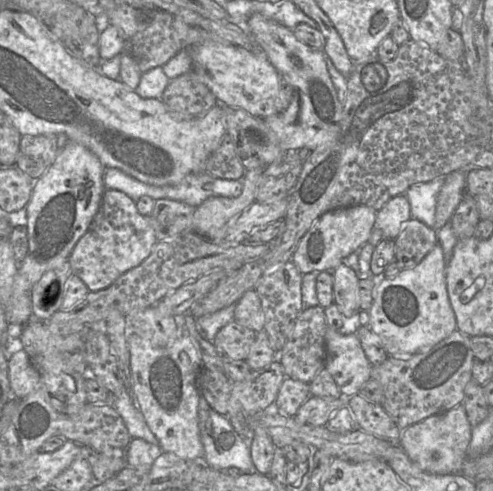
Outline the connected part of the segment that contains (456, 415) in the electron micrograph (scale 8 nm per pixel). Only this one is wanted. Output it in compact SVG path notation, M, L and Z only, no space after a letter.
M461 403L405 428L399 438L399 446L421 470L436 475L455 474L459 473L468 457L471 434L472 426Z

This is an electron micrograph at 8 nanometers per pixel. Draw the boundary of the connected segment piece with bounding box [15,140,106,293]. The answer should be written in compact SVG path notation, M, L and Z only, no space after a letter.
M68 141L46 172L34 180L26 205L28 252L19 263L15 281L17 293L29 293L42 275L68 260L79 239L85 234L101 205L106 168L85 146Z

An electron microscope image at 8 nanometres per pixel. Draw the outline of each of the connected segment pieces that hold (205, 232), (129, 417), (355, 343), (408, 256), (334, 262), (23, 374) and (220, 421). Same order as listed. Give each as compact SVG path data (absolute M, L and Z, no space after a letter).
M255 168L246 171L240 196L212 196L197 206L193 215L192 231L210 241L222 242L229 227L256 201L256 189L263 170L264 168Z
M127 392L113 397L112 405L123 419L131 438L143 439L154 446L154 459L156 459L162 453L158 439L147 425L140 408L134 406Z
M327 327L325 333L325 348L326 348L326 358L325 358L324 368L327 369L327 371L334 379L336 385L338 386L338 388L342 393L342 396L345 399L348 399L351 396L357 394L361 386L371 378L371 370L373 367L365 355L357 335L354 333L341 333L330 327Z
M411 218L394 240L400 271L417 266L438 243L436 231Z
M355 205L331 210L320 216L298 243L292 262L302 274L333 270L343 263L343 259L368 243L374 229L376 213L373 208Z
M24 349L15 350L8 359L8 379L15 399L23 399L40 384L40 373Z
M201 395L198 404L198 425L204 448L202 461L205 465L221 471L234 467L243 474L255 471L249 442L243 440L229 420L213 410Z

